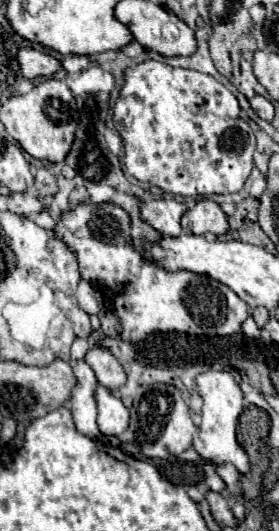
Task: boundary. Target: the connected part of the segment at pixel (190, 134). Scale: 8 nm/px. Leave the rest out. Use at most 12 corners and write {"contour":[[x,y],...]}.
{"contour":[[146,60],[114,106],[124,164],[178,196],[238,192],[254,132],[210,74]]}

